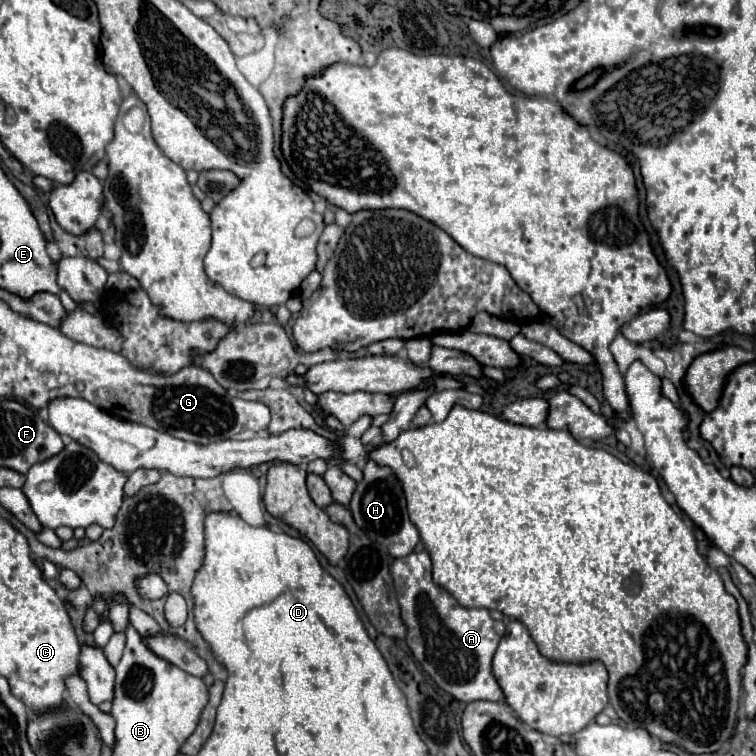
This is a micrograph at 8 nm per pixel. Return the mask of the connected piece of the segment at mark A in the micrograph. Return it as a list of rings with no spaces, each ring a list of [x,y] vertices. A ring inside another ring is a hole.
[[[412,552],[404,558],[396,558],[392,562],[392,578],[400,604],[400,618],[406,624],[406,644],[410,646],[414,658],[420,662],[424,672],[448,694],[462,702],[472,700],[504,700],[504,692],[500,690],[494,674],[492,674],[492,656],[498,648],[500,638],[506,628],[502,620],[494,620],[486,608],[464,608],[456,602],[452,594],[432,582],[432,562],[428,552]]]

